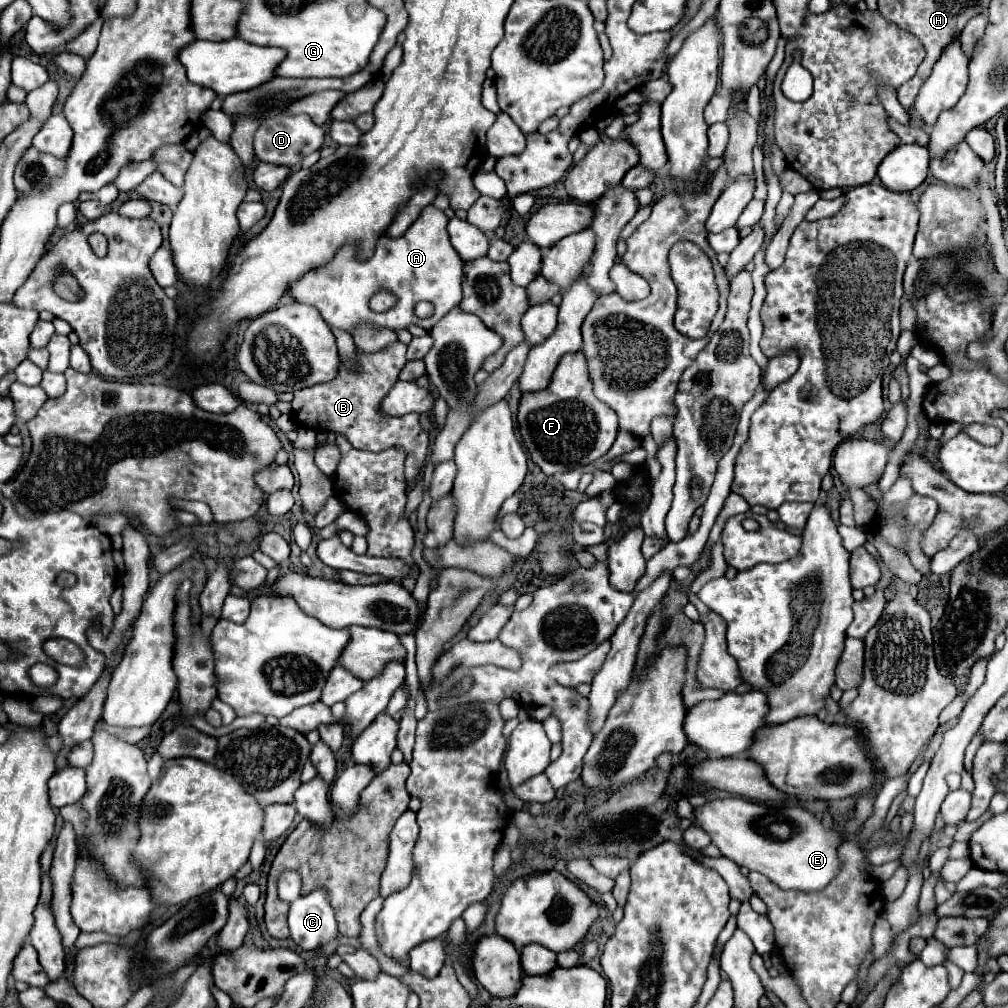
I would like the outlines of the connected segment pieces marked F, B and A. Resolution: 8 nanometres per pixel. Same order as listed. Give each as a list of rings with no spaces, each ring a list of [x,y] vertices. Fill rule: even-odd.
[[[580,351],[566,353],[560,359],[546,389],[522,393],[518,425],[532,461],[546,475],[580,469],[598,461],[612,447],[618,435],[618,417],[608,409],[608,405],[594,397],[592,383],[588,381],[586,359]]]
[[[396,341],[392,347],[380,353],[374,355],[358,353],[358,357],[360,357],[360,371],[352,373],[342,367],[336,379],[294,393],[292,411],[296,423],[318,431],[328,431],[328,429],[338,431],[346,435],[352,447],[362,451],[380,453],[390,447],[400,447],[406,453],[406,479],[410,483],[420,475],[424,457],[428,453],[428,433],[422,429],[420,415],[416,413],[409,413],[402,417],[378,415],[380,401],[384,399],[388,389],[398,381],[398,375],[406,365],[406,345]]]
[[[428,205],[402,237],[392,239],[388,235],[380,235],[370,259],[360,261],[356,255],[358,247],[354,243],[346,243],[336,251],[332,261],[296,279],[290,285],[290,295],[298,303],[316,307],[328,327],[342,329],[346,333],[360,325],[398,331],[406,329],[412,323],[422,325],[426,331],[430,331],[452,307],[462,301],[460,283],[464,263],[460,261],[456,249],[452,249],[450,245],[446,225],[448,217],[444,215],[444,211]],[[378,289],[388,289],[398,297],[396,305],[386,313],[374,313],[368,307],[372,293],[376,293]],[[418,301],[430,301],[434,305],[436,311],[430,319],[418,319],[414,315],[414,305]]]

